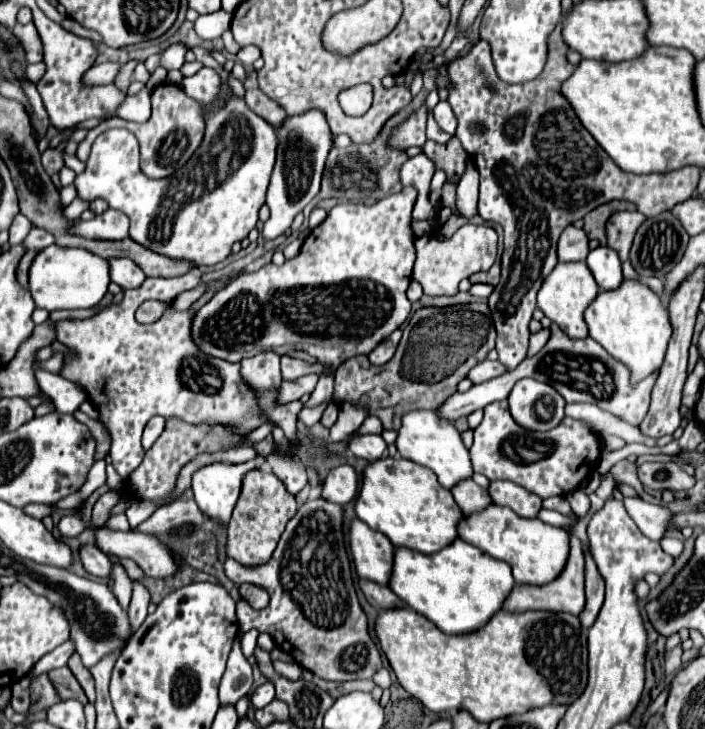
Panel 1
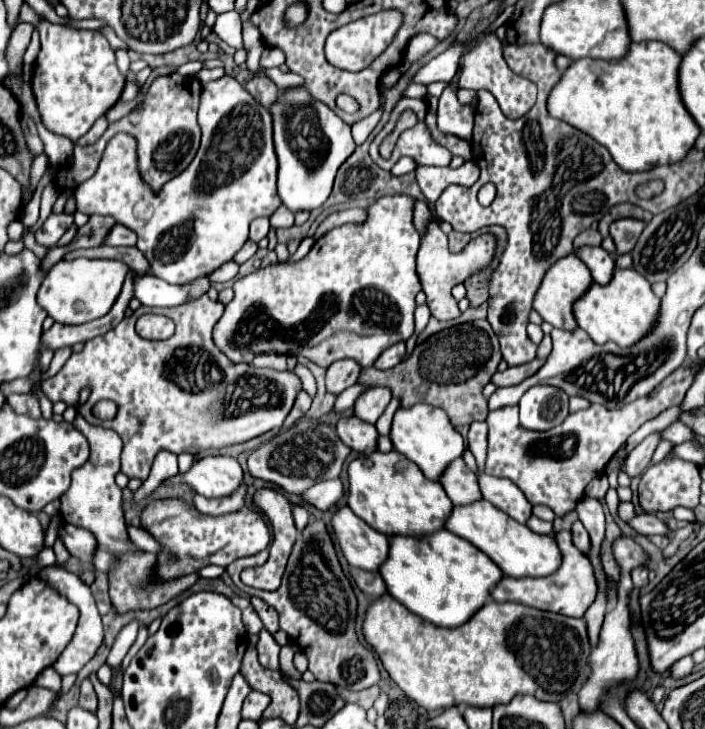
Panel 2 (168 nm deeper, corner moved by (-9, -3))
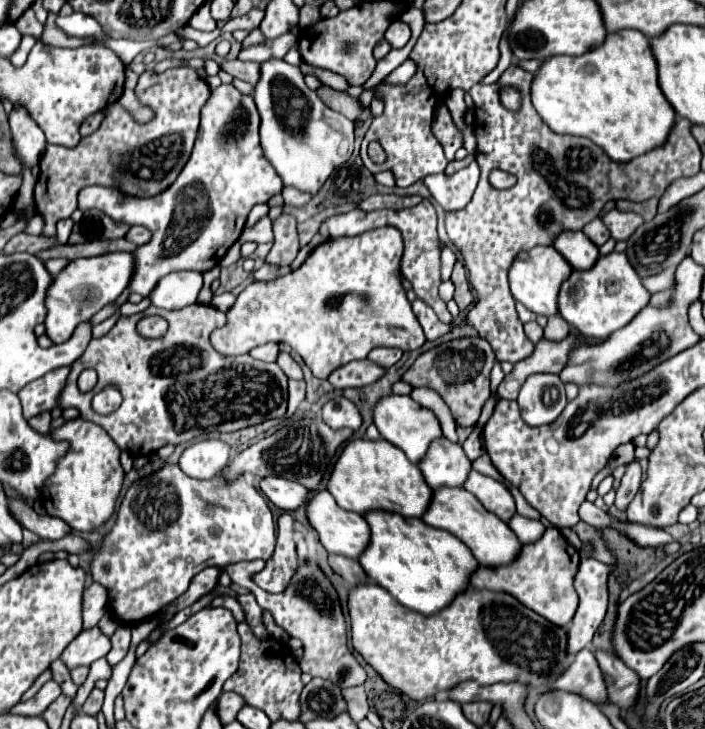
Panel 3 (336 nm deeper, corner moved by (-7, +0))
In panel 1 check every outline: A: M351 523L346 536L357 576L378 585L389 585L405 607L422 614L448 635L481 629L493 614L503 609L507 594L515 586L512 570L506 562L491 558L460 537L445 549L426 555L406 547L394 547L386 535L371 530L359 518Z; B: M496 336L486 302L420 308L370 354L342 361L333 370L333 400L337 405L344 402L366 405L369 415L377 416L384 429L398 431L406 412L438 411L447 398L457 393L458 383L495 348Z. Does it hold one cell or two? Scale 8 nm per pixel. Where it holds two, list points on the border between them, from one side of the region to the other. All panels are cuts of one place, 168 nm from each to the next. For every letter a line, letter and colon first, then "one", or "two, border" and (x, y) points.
A: two, border (395, 547), (392, 556), (392, 571), (389, 574), (389, 584)
B: two, border (401, 329), (396, 349), (389, 360), (377, 365), (370, 362), (367, 355)

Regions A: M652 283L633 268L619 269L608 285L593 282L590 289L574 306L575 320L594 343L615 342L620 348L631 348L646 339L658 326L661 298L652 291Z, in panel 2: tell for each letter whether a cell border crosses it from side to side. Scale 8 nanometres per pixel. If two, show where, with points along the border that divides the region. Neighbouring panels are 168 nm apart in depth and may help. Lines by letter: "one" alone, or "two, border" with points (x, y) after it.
A: one

